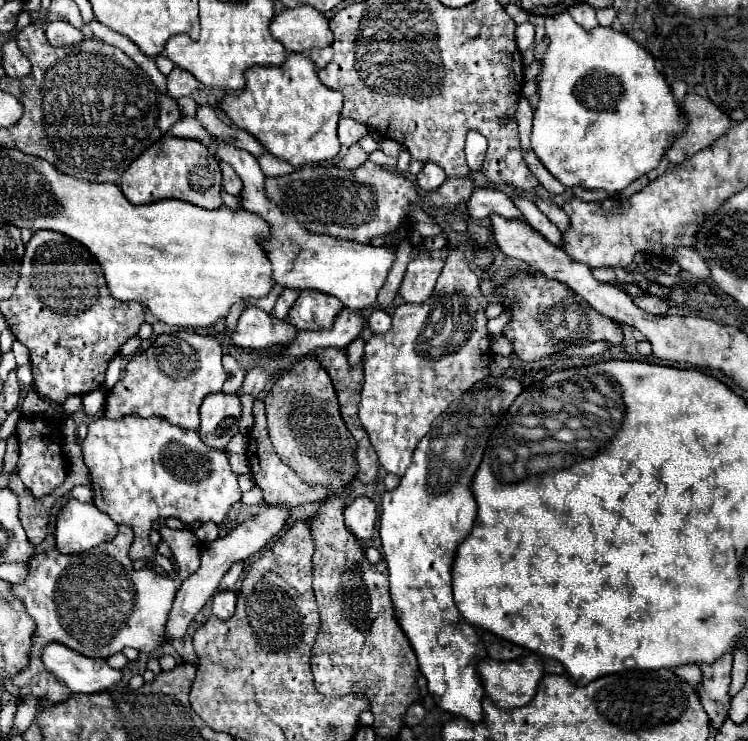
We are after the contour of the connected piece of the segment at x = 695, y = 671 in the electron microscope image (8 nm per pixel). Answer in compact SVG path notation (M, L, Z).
M688 663L688 665L680 665L680 667L674 667L676 675L678 677L684 677L684 681L692 683L694 689L700 687L700 667L696 663Z

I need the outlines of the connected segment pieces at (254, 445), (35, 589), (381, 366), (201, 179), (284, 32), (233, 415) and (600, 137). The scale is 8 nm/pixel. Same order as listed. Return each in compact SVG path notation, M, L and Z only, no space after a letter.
M260 399L254 401L254 427L248 433L248 449L246 449L246 457L250 461L250 471L254 477L254 483L262 489L264 493L264 501L268 503L284 503L284 505L304 505L304 503L314 503L314 501L322 501L328 497L326 487L320 485L308 485L304 481L298 479L298 475L280 461L280 457L274 453L268 431L266 431L266 413L264 413L264 403Z
M120 525L118 535L112 541L102 543L90 551L84 551L78 555L64 555L56 547L52 547L52 549L32 557L32 561L28 563L30 575L24 583L14 585L14 593L24 601L24 605L26 605L28 613L34 617L38 629L36 629L36 637L34 637L30 667L24 673L4 681L4 689L14 699L34 695L36 699L44 699L50 703L64 703L70 697L70 689L66 689L64 683L60 683L48 671L44 675L42 649L48 643L60 643L60 645L66 645L68 649L78 651L86 657L102 657L102 659L122 651L124 647L134 647L142 653L152 653L160 645L166 643L166 621L168 621L168 613L174 603L174 595L180 589L180 583L200 567L200 545L202 543L198 541L198 537L192 531L186 531L186 529L174 531L174 529L164 527L162 537L168 541L170 551L176 559L176 569L178 569L176 579L162 577L162 575L150 573L146 569L140 569L140 571L132 569L132 561L128 561L128 545L132 545L132 529L128 529L128 525Z
M448 249L446 265L438 277L432 297L424 305L402 303L392 315L392 327L386 333L372 335L364 349L364 387L360 401L360 421L380 457L380 465L402 477L412 463L416 443L430 431L432 421L476 381L490 375L490 335L486 329L488 301L480 291L480 279L468 267L464 253Z
M166 133L152 149L146 149L122 175L120 189L134 205L154 203L161 199L180 199L202 209L218 209L222 205L222 173L218 159L192 139L180 139Z
M302 5L300 9L284 9L274 17L270 29L288 53L328 47L334 41L334 33L328 27L328 17L308 5Z
M210 393L200 407L200 435L214 449L226 449L232 435L238 433L238 421L242 415L242 405L236 395Z
M564 11L546 19L546 37L550 39L550 45L540 61L540 101L534 109L532 149L562 185L604 189L614 195L658 167L662 155L674 139L674 133L684 127L680 105L674 101L666 79L656 71L654 57L626 33L600 25L586 31Z

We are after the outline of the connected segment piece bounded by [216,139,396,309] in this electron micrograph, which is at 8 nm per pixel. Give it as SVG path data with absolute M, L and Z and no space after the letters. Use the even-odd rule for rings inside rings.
M218 141L218 157L232 163L234 171L238 173L242 181L242 193L240 193L240 207L260 215L268 225L270 233L268 237L260 237L260 245L264 253L268 255L272 263L272 279L294 291L320 291L326 295L338 297L346 307L350 309L366 309L376 303L376 293L384 285L386 275L396 259L396 251L388 247L374 247L374 245L362 245L352 239L344 237L330 237L330 235L318 235L308 233L304 225L300 225L294 217L288 217L280 211L278 205L274 205L264 191L264 173L256 161L254 155L250 155L244 149L230 147L228 143Z

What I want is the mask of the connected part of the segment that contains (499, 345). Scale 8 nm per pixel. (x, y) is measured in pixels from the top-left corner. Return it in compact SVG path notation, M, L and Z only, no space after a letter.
M500 335L500 337L492 337L492 353L496 353L496 355L504 355L504 357L510 357L510 355L514 353L510 339L504 337L504 335Z

